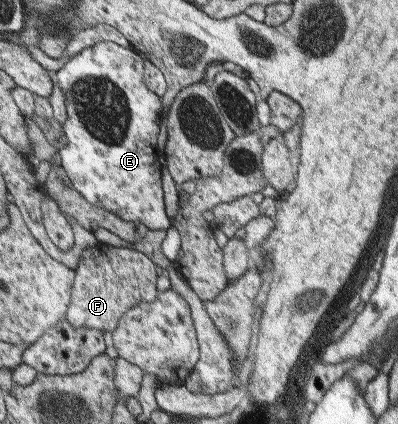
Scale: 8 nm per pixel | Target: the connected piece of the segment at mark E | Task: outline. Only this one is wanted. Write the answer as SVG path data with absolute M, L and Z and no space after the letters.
M99 42L86 48L53 73L68 96L68 120L64 123L65 137L69 140L64 149L59 150L61 164L68 173L73 187L84 195L94 206L113 212L124 220L141 222L151 230L168 230L172 226L171 216L166 214L164 188L162 188L162 168L154 150L154 130L156 140L161 134L163 120L163 98L150 90L145 78L146 58L134 49L117 42Z

